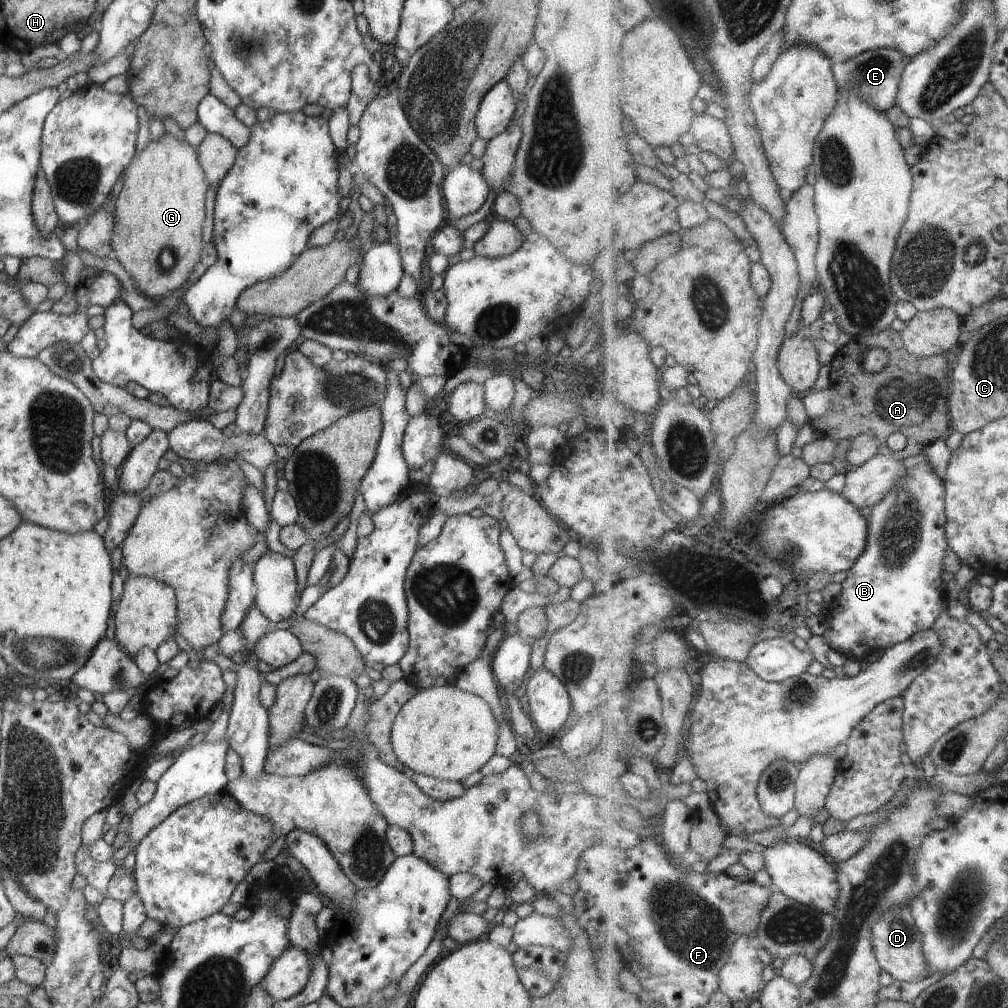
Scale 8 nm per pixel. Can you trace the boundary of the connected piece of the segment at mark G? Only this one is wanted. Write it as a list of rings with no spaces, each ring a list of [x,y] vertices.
[[[165,132],[161,138],[149,140],[145,148],[139,153],[135,152],[131,161],[123,168],[121,190],[113,206],[111,257],[129,273],[135,281],[137,291],[153,300],[160,300],[165,292],[175,291],[188,281],[193,267],[199,263],[200,252],[205,245],[201,240],[201,229],[207,181],[203,176],[197,151],[187,142],[177,140]]]

